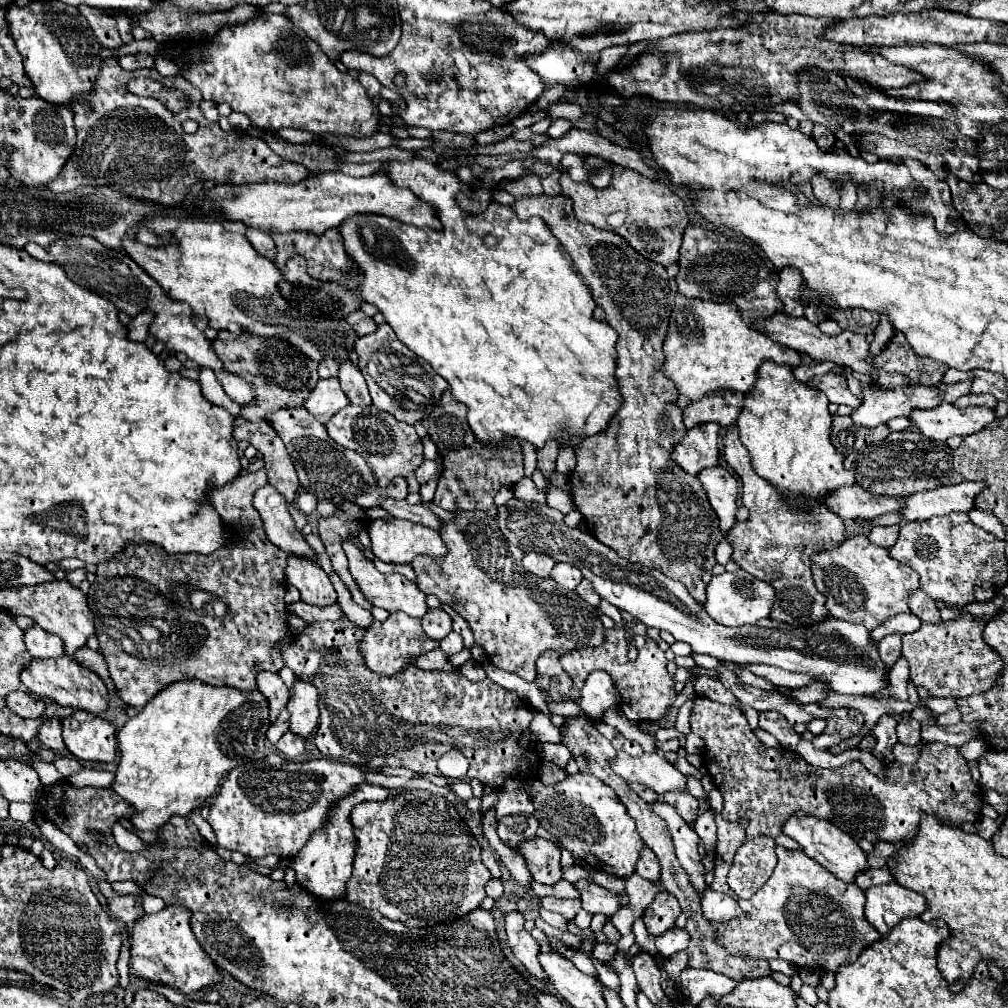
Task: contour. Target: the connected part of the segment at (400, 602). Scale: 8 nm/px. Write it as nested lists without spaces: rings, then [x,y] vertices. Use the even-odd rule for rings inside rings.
[[[344,541],[344,553],[348,557],[348,563],[350,563],[350,573],[354,577],[354,581],[358,583],[358,587],[362,589],[362,593],[366,595],[366,599],[374,605],[374,607],[382,607],[390,613],[394,611],[404,611],[408,613],[410,617],[424,617],[426,611],[428,611],[428,605],[426,605],[426,593],[422,593],[414,581],[406,579],[404,575],[400,573],[390,573],[390,575],[384,575],[380,573],[372,561],[362,553],[360,547],[356,547],[354,543],[350,541]]]

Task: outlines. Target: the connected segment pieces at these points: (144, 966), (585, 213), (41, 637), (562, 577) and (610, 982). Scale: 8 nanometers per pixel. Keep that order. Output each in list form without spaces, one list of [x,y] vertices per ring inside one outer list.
[[[178,905],[164,907],[156,915],[144,915],[132,927],[132,969],[138,977],[152,983],[168,985],[186,995],[212,987],[222,981],[220,969],[212,963],[208,953],[200,947],[190,931],[190,911]]]
[[[612,167],[612,185],[604,191],[590,187],[588,183],[576,183],[566,173],[560,175],[562,195],[574,201],[574,215],[582,223],[592,223],[598,229],[614,231],[624,237],[642,257],[658,263],[672,265],[678,261],[678,249],[682,243],[684,227],[688,225],[688,213],[684,201],[666,185],[650,181],[640,173],[624,167]]]
[[[32,625],[24,631],[24,643],[26,643],[26,649],[32,657],[62,657],[64,655],[64,647],[62,647],[62,641],[60,637],[52,635],[52,633],[46,633],[42,627],[38,625]]]
[[[556,563],[550,577],[552,577],[558,585],[562,585],[564,589],[576,589],[578,583],[582,581],[580,569],[576,569],[574,565],[568,565],[568,563]]]
[[[592,953],[588,954],[587,957],[593,962],[595,968],[597,969],[598,978],[602,984],[619,993],[620,981],[618,975],[613,971],[608,970],[605,963],[602,963],[600,960],[596,959]]]

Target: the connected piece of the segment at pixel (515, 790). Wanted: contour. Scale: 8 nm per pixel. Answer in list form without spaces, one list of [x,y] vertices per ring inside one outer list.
[[[509,779],[506,789],[498,791],[500,801],[496,805],[496,821],[500,821],[506,815],[534,815],[534,805],[528,797],[528,793],[522,789],[521,782]]]

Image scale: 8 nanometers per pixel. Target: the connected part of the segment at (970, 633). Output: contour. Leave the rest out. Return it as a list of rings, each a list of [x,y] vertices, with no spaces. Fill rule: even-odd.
[[[970,613],[964,617],[958,617],[954,621],[942,621],[938,625],[922,625],[918,631],[908,633],[902,637],[902,657],[908,661],[910,667],[910,679],[916,687],[926,687],[932,697],[968,697],[974,693],[984,693],[990,689],[1002,671],[1004,663],[1002,659],[982,641],[984,623],[976,621]]]

